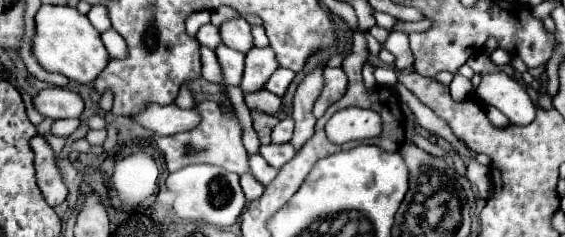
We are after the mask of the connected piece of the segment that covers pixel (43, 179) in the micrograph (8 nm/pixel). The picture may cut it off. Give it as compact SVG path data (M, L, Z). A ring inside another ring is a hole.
M34 136L30 140L30 148L34 152L34 168L36 168L36 184L50 206L58 206L66 200L66 186L58 174L54 150L42 136Z

